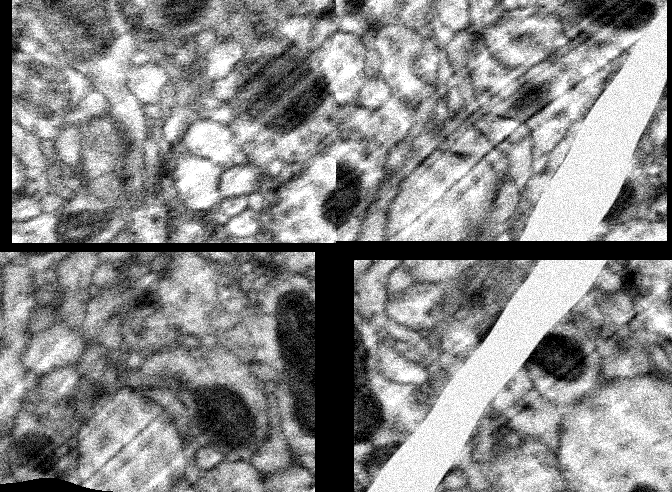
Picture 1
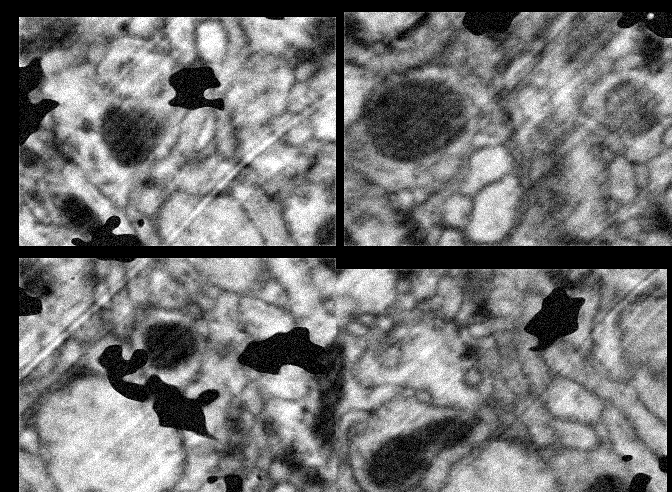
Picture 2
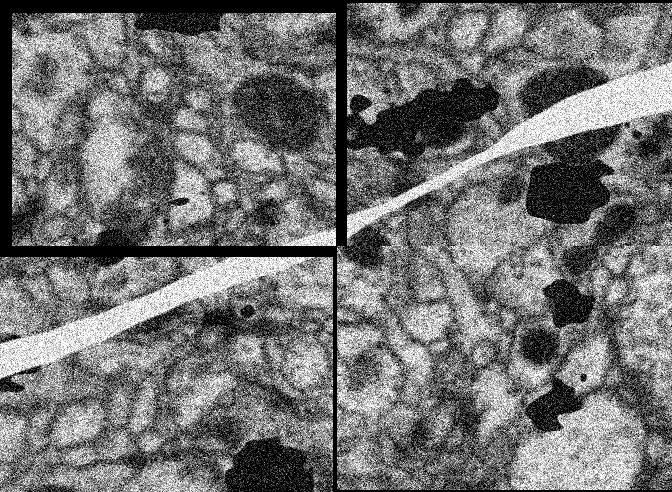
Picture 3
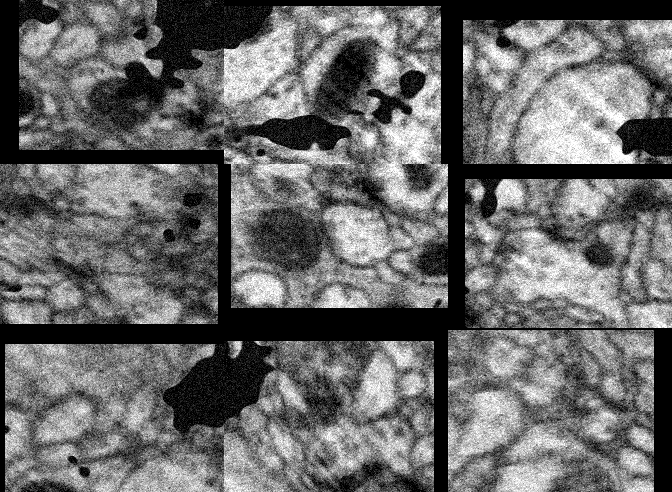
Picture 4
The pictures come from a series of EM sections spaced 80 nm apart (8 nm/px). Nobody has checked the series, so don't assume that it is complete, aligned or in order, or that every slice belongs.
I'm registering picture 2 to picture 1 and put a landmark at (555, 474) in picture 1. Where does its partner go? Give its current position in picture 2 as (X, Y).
(183, 471)

